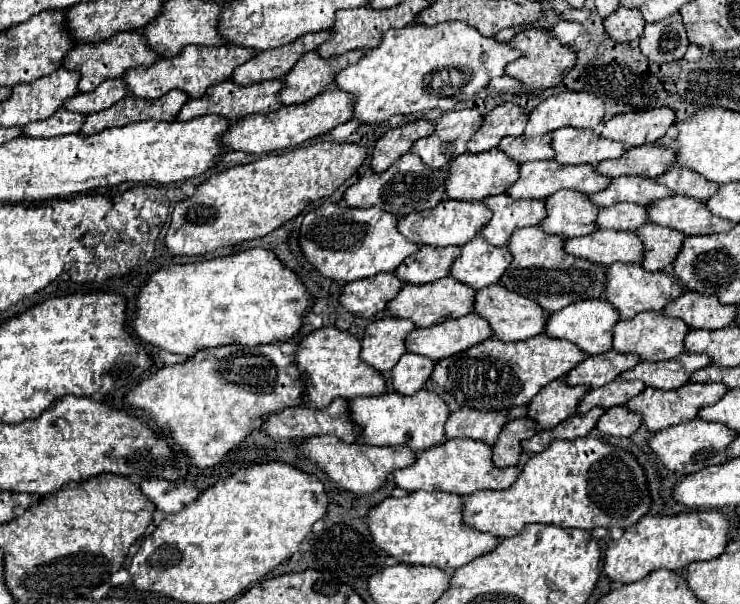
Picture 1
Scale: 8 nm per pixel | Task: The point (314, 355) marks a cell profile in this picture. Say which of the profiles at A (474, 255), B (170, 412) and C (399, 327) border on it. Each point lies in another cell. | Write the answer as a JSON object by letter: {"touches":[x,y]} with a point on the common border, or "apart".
{"A":"apart","B":{"touches":[301,377]},"C":{"touches":[368,363]}}

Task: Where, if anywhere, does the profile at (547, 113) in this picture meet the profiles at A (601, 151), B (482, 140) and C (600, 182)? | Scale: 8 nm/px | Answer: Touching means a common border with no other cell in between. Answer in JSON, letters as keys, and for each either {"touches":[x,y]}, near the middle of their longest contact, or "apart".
{"A":{"touches":[574,127]},"B":{"touches":[526,123]},"C":"apart"}

